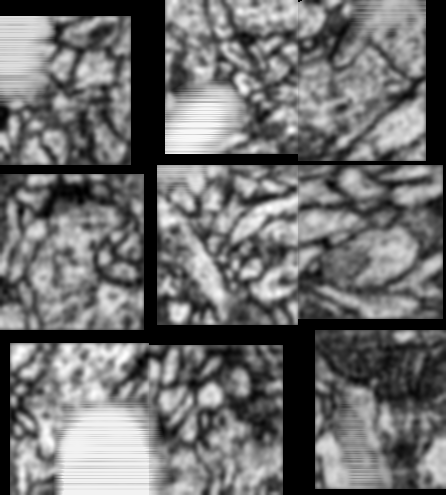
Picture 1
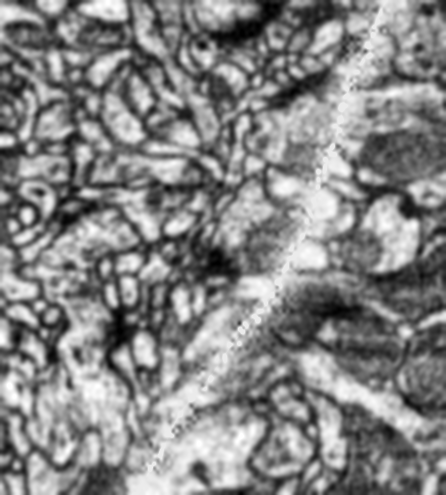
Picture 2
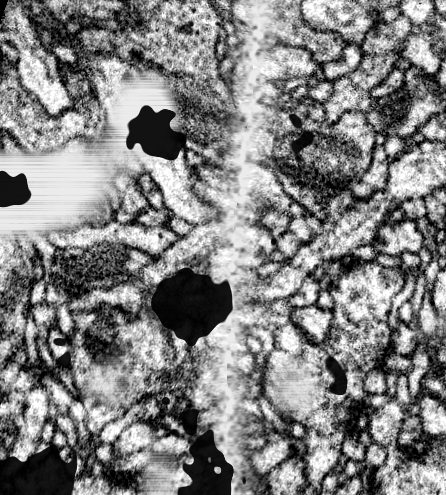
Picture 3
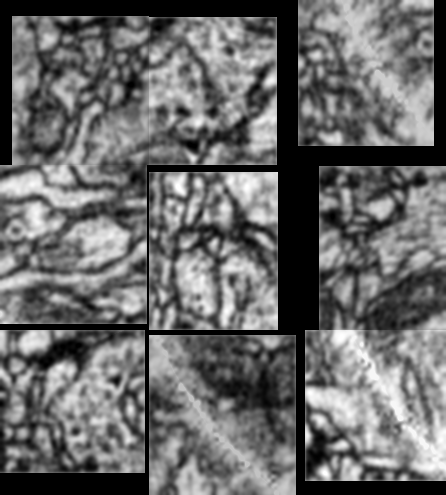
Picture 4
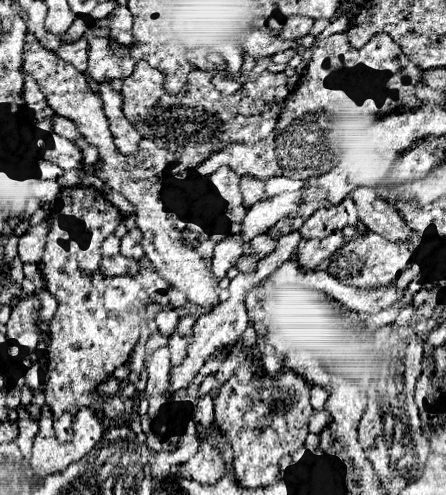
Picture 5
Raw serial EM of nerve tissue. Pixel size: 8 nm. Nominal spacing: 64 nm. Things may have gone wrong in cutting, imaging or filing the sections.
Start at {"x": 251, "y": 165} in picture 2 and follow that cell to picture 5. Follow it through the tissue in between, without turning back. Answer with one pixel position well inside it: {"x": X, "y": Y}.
{"x": 253, "y": 189}

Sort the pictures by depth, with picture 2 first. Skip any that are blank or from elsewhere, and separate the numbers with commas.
2, 4, 1, 5, 3

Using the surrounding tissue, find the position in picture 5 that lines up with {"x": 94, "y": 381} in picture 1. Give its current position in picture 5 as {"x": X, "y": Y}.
{"x": 95, "y": 367}

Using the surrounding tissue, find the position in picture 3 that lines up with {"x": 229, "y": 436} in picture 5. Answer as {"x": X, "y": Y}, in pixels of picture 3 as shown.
{"x": 135, "y": 395}

